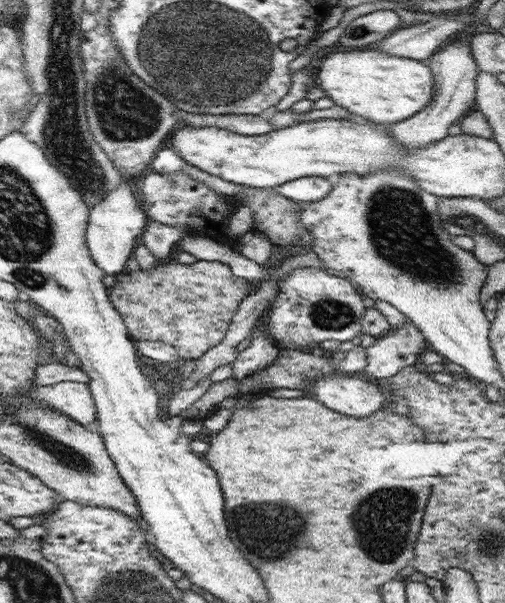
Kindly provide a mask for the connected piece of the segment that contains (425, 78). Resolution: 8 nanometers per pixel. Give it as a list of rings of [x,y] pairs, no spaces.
[[[364,50],[364,52],[338,52],[317,63],[316,68],[319,86],[324,90],[325,96],[331,98],[336,104],[344,106],[352,114],[359,114],[376,122],[376,125],[391,125],[418,114],[420,110],[432,102],[435,92],[435,81],[432,71],[426,64],[412,60],[412,58],[402,58],[402,56],[388,56],[378,50]]]

